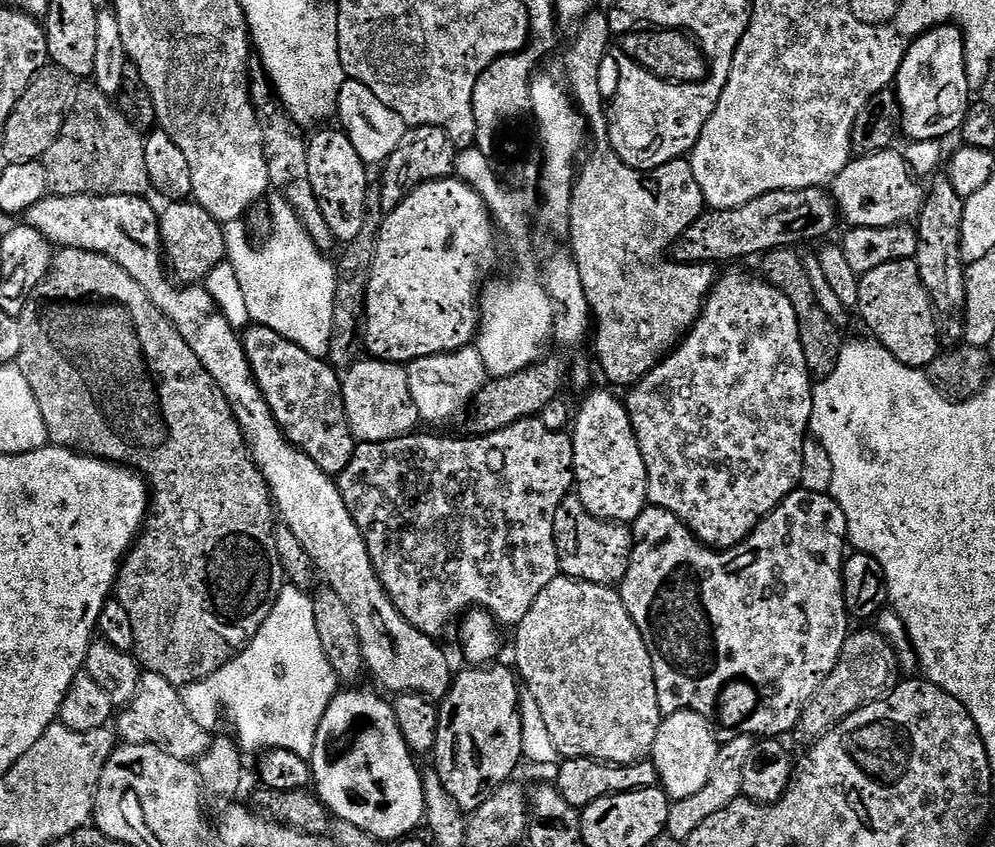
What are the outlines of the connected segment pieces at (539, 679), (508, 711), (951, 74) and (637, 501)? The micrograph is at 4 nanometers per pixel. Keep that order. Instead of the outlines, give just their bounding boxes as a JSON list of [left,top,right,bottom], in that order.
[[515,575,662,764],[434,662,522,814],[894,24,970,141],[570,390,649,525]]

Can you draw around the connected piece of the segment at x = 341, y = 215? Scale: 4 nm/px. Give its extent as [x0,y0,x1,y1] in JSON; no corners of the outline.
[308,130,369,242]

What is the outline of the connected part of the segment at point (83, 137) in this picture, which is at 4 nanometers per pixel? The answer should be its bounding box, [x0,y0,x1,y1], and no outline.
[42,86,152,197]

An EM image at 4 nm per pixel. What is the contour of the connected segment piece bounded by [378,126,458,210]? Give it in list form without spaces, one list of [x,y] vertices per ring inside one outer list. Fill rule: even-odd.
[[[412,126],[406,134],[402,134],[402,142],[398,142],[398,147],[394,149],[394,154],[390,154],[390,158],[383,165],[384,181],[380,184],[378,195],[385,207],[391,210],[412,191],[413,188],[422,186],[426,182],[434,182],[435,180],[447,180],[455,173],[456,158],[458,149],[452,139],[446,134],[446,130],[442,130],[438,126]]]

